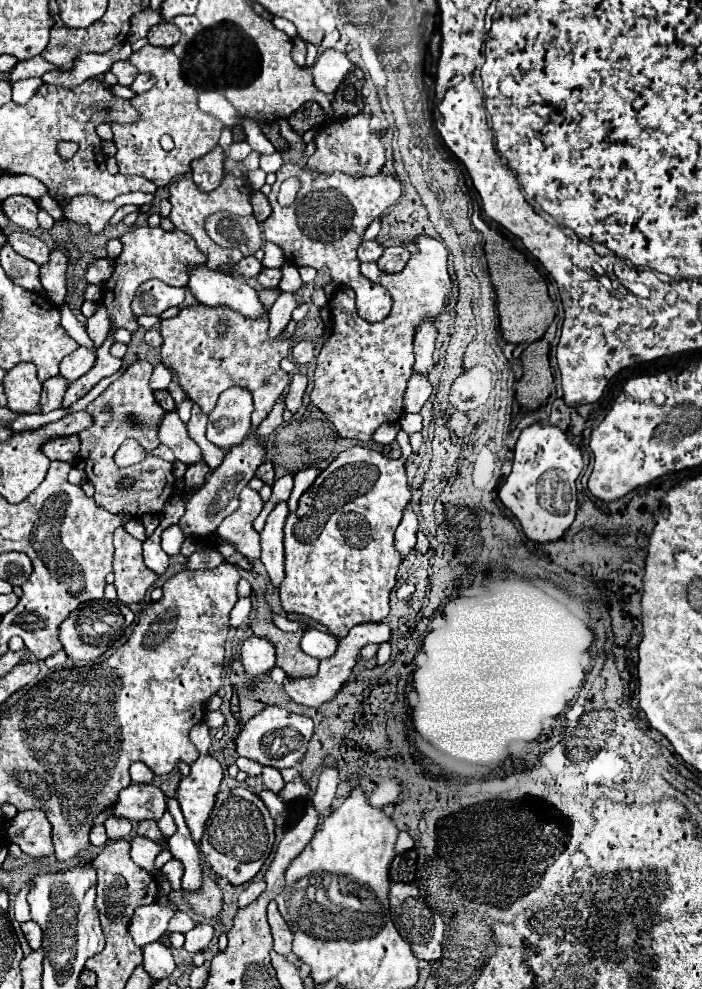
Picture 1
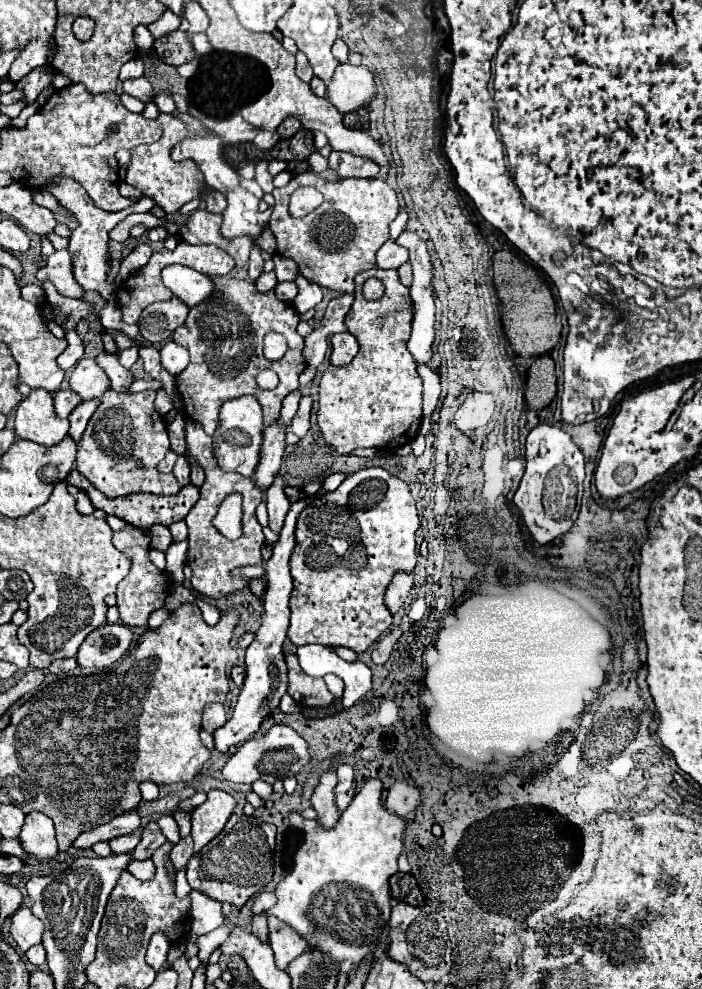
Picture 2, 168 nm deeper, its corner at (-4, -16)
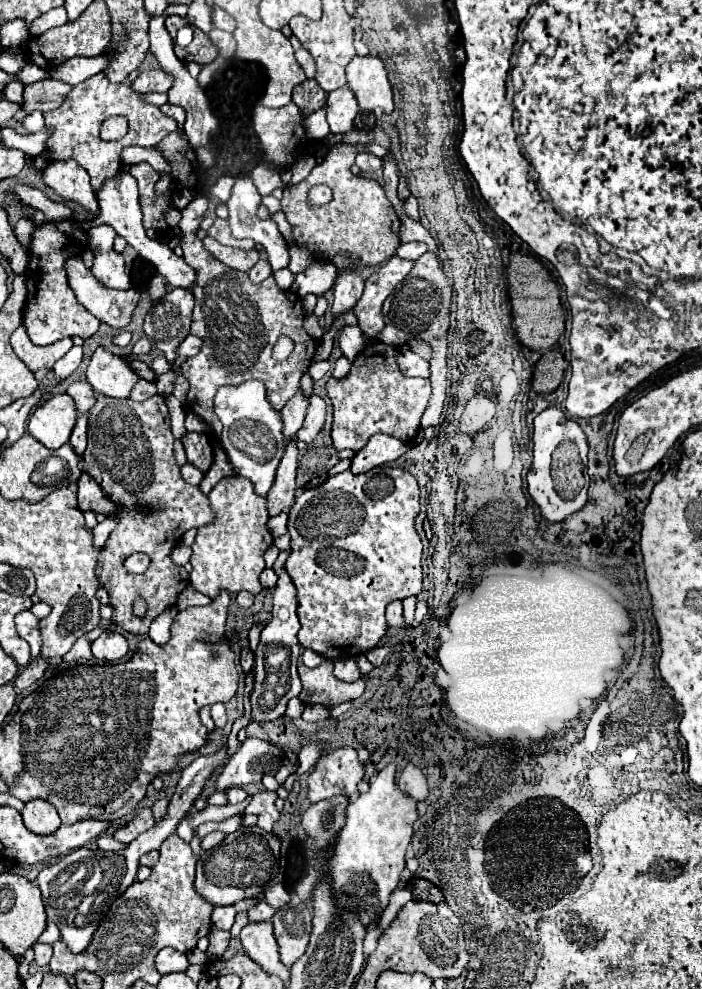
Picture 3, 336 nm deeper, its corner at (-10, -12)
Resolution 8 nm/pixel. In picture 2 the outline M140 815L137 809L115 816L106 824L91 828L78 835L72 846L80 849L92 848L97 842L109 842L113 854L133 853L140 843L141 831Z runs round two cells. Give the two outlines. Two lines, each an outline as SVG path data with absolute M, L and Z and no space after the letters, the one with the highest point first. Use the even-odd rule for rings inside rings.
M137 809L124 812L121 815L115 816L114 819L106 824L82 832L82 835L76 837L72 846L80 849L92 848L92 845L97 844L97 842L109 842L113 838L139 831L140 825L141 818L137 814Z
M135 831L132 834L125 834L118 838L109 840L110 849L113 854L133 853L136 845L140 843L141 831Z

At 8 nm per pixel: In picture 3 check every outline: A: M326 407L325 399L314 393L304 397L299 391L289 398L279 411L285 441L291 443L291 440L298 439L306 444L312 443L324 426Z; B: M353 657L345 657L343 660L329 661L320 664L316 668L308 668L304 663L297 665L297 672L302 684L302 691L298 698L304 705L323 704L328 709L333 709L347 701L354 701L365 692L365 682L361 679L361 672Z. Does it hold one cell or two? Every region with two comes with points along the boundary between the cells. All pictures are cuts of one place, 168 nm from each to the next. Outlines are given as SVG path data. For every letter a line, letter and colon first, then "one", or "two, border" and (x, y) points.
A: two, border (309, 397), (304, 419), (296, 432), (297, 438)
B: two, border (333, 661), (332, 672), (338, 679), (342, 681), (360, 679)

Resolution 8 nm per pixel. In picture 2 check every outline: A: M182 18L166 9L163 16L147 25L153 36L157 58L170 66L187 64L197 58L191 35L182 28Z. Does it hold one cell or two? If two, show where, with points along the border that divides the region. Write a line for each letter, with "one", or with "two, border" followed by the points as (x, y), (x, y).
A: two, border (181, 28), (169, 31), (153, 41)

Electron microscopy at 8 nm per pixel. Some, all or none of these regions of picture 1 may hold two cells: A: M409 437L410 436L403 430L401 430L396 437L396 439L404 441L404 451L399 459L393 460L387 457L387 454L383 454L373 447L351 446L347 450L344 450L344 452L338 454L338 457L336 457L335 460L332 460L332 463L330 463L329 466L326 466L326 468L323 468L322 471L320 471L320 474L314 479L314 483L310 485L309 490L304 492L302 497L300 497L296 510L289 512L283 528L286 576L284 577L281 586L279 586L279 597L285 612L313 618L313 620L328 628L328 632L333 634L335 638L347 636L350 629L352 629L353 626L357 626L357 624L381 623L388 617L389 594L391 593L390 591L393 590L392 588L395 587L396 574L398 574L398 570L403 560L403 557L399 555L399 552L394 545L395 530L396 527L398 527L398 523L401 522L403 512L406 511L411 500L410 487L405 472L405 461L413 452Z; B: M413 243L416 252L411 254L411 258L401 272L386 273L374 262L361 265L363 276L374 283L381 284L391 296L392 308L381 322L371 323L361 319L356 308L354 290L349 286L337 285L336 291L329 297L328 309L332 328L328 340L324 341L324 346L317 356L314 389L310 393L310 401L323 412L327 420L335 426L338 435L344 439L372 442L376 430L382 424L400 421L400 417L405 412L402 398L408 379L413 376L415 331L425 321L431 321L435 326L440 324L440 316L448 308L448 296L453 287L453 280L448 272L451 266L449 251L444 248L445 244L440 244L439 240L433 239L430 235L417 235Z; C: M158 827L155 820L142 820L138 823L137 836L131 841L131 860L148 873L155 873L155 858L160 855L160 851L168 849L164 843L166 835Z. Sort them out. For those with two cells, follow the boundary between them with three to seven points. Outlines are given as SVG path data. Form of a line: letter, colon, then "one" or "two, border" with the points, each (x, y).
A: one
B: one
C: two, border (137, 835), (154, 840), (161, 850)

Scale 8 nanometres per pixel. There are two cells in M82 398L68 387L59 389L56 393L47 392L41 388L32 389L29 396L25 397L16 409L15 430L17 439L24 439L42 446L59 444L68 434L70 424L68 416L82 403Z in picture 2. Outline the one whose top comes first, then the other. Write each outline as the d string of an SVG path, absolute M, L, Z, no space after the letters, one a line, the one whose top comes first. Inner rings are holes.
M68 387L53 393L55 412L58 417L67 419L74 409L82 403L82 398Z
M41 388L31 390L18 404L15 415L13 430L17 439L46 447L59 444L70 428L69 421L55 412L53 393Z

